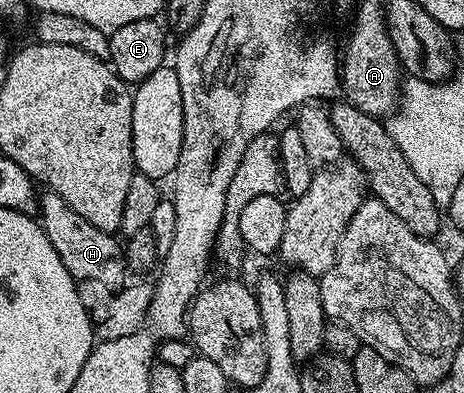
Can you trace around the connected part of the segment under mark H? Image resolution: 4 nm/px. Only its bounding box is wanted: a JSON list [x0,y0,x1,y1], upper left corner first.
[39,191,127,290]

